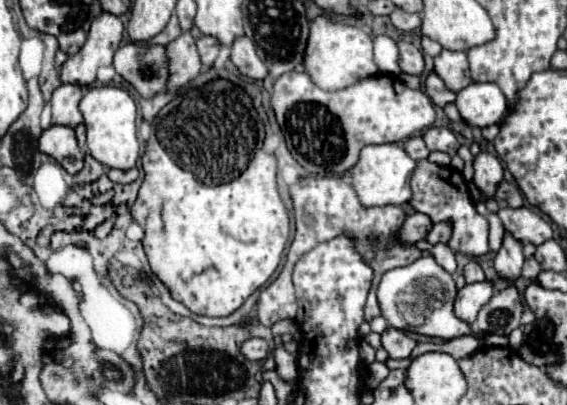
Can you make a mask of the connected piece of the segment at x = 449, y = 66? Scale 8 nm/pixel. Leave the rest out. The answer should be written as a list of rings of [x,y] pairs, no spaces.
[[[443,49],[435,57],[435,73],[443,79],[445,87],[453,93],[459,93],[471,83],[469,65],[465,51],[447,51]]]

